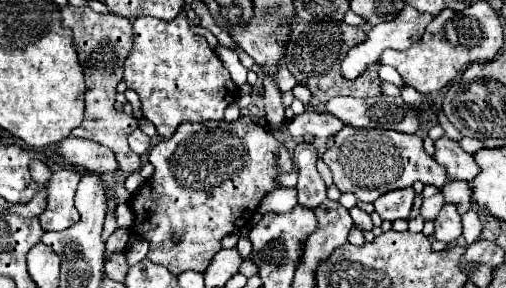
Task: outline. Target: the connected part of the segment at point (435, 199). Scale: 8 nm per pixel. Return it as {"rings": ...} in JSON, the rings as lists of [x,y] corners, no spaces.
{"rings":[[[437,193],[437,195],[429,197],[429,199],[423,199],[421,217],[423,217],[425,221],[435,221],[435,217],[437,217],[439,211],[443,209],[443,205],[445,205],[445,201],[443,201],[443,195],[441,195],[441,193]]]}

